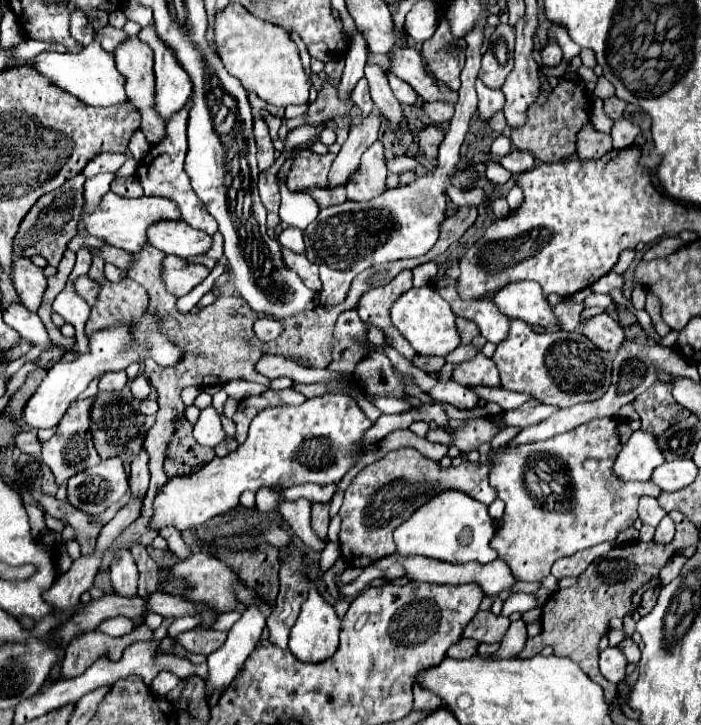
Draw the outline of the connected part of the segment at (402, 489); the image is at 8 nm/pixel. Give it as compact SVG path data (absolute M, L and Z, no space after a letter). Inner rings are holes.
M406 447L398 451L390 451L380 461L364 467L350 487L344 493L344 503L340 507L340 555L350 567L366 567L374 561L388 557L396 551L392 541L394 529L408 519L412 511L424 505L432 495L456 487L458 491L466 491L474 499L490 505L498 493L488 483L490 461L488 463L470 463L462 461L458 467L442 469L436 461L426 459L420 451Z

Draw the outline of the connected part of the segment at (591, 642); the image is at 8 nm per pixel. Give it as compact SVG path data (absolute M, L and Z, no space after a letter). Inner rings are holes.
M632 541L626 545L614 547L606 557L596 559L590 567L580 575L580 583L570 589L558 589L552 593L542 607L542 633L528 639L524 651L518 657L534 657L544 647L552 647L558 657L568 657L580 669L604 689L604 699L608 703L616 697L616 685L606 681L598 671L598 643L602 635L610 629L610 619L626 617L640 607L640 599L644 591L656 589L660 585L660 569L668 563L668 559L676 553L672 543L642 543Z

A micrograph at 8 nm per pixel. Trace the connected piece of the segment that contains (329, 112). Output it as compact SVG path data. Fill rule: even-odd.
M338 57L334 61L326 63L324 71L328 73L328 79L322 85L322 89L318 93L318 99L314 103L310 103L308 121L306 123L318 125L318 123L330 121L332 117L346 115L354 107L352 99L340 99L340 95L338 95L342 69L344 69L344 57Z

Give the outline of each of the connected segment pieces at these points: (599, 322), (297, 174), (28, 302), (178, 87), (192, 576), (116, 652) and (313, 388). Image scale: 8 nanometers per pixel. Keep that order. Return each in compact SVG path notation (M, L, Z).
M602 313L602 315L596 315L592 319L588 319L588 323L584 325L582 333L602 351L606 353L616 353L622 343L626 341L626 335L624 335L624 329L608 315L608 313Z
M300 151L294 159L292 171L288 175L288 189L290 191L300 191L306 187L324 187L330 165L334 161L334 153L318 155L312 151Z
M18 257L12 261L10 279L20 301L32 311L36 311L42 301L42 293L46 291L46 277L42 269L36 267L30 259Z
M146 27L138 33L138 37L142 41L148 41L148 45L154 51L154 73L156 73L156 97L154 97L154 111L158 113L160 119L168 121L174 113L178 113L180 109L184 109L184 105L190 99L192 93L192 83L188 79L188 75L182 71L182 67L176 63L176 57L172 55L172 51L168 51L168 47L158 43L158 35L154 31L154 27Z
M204 551L194 553L188 559L174 563L170 571L174 577L184 577L186 583L194 589L190 593L182 593L180 589L168 587L168 593L212 603L216 611L232 611L238 607L236 599L232 599L232 579L238 577L228 565L224 565L214 555L208 555Z
M138 625L132 629L132 633L122 637L110 637L100 631L90 631L74 639L74 643L68 645L66 655L62 659L62 681L82 675L96 659L108 655L112 661L118 661L122 657L122 651L132 645L134 641L152 641L154 633L146 625Z
M294 384L292 389L300 391L307 399L322 396L326 393L326 384Z

